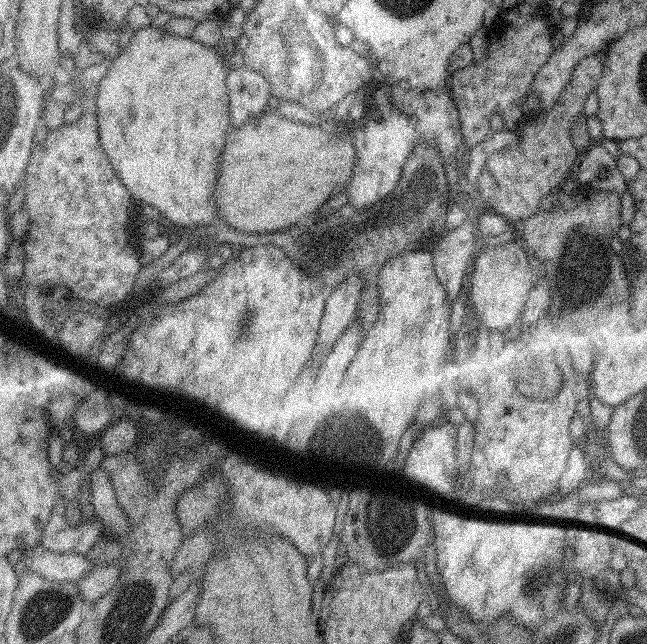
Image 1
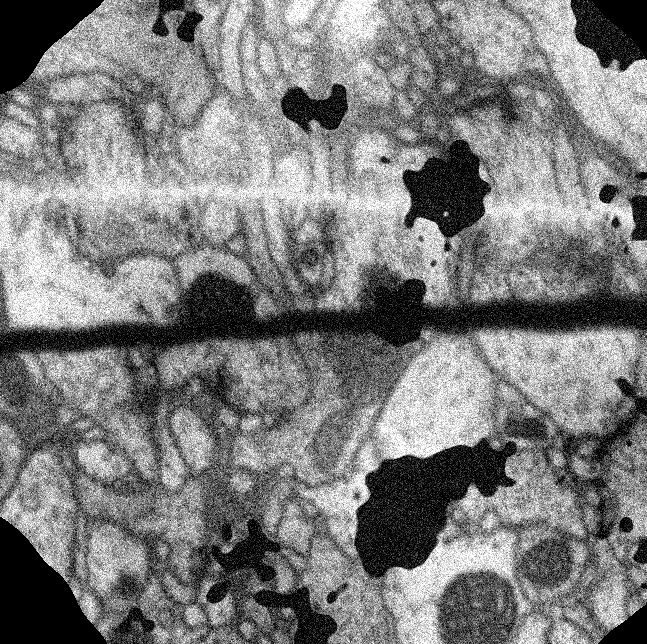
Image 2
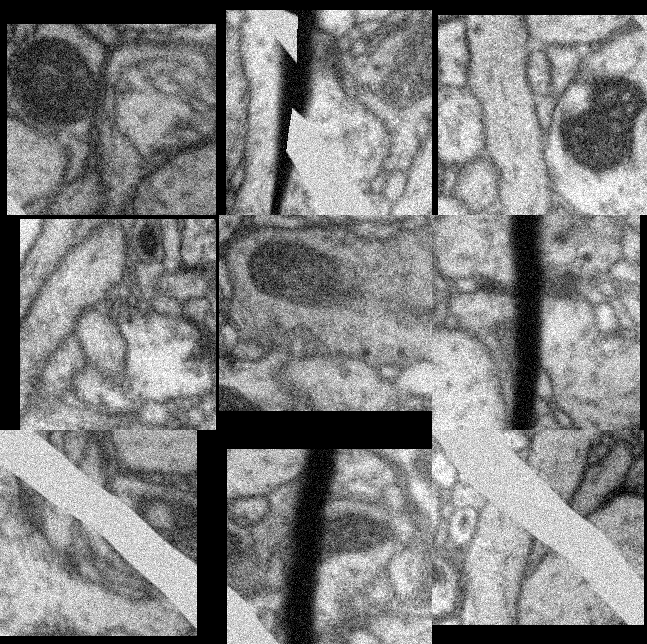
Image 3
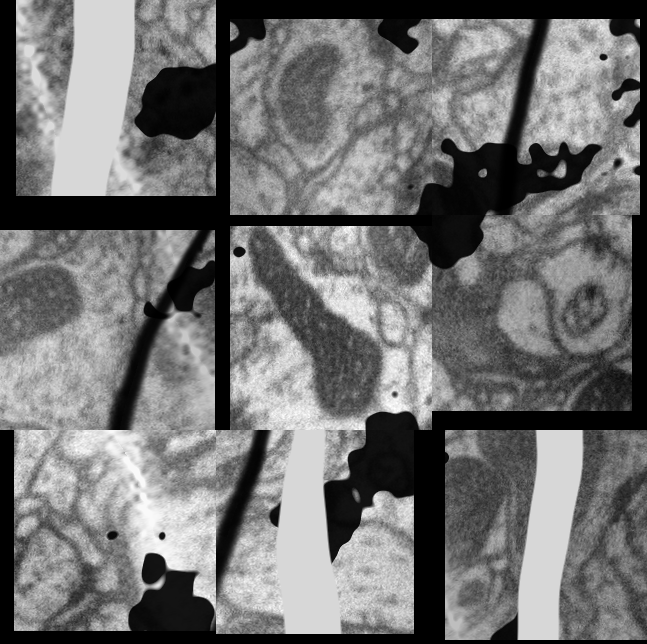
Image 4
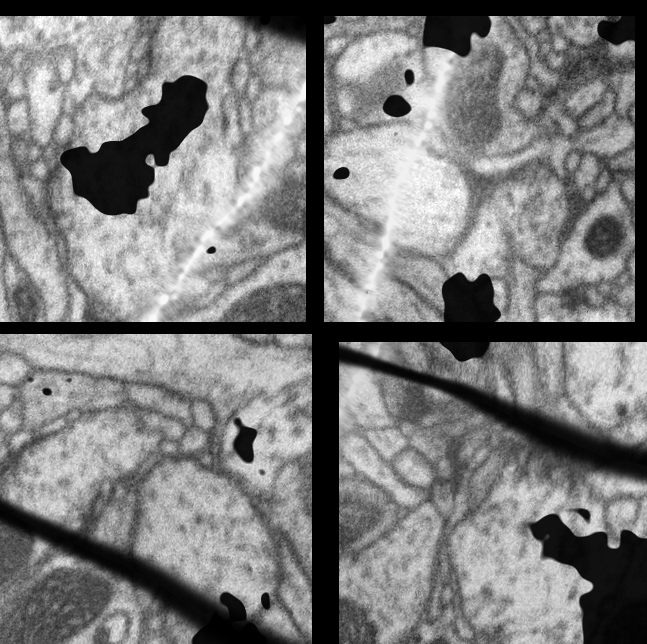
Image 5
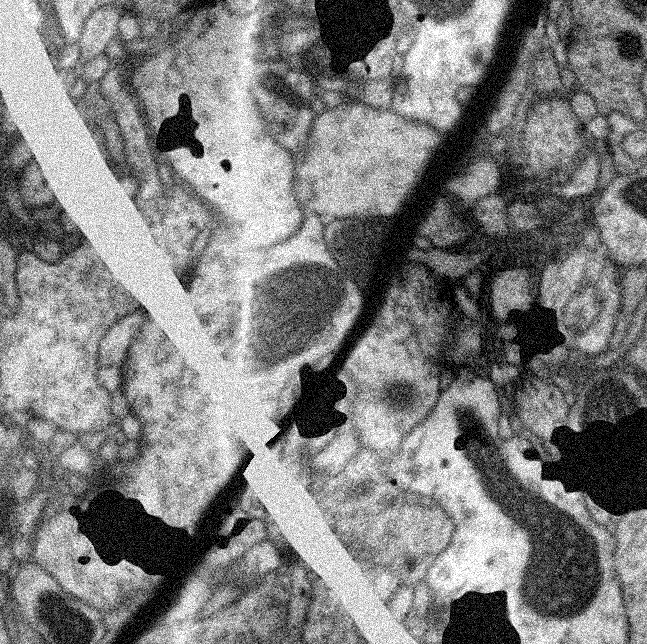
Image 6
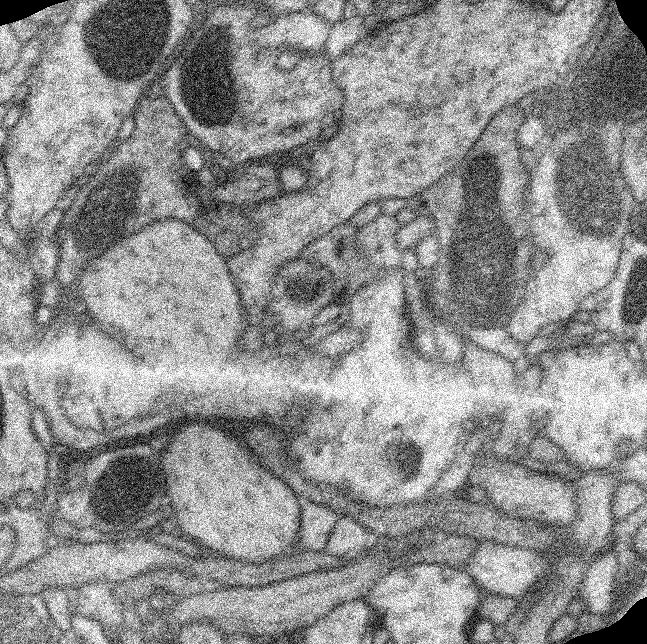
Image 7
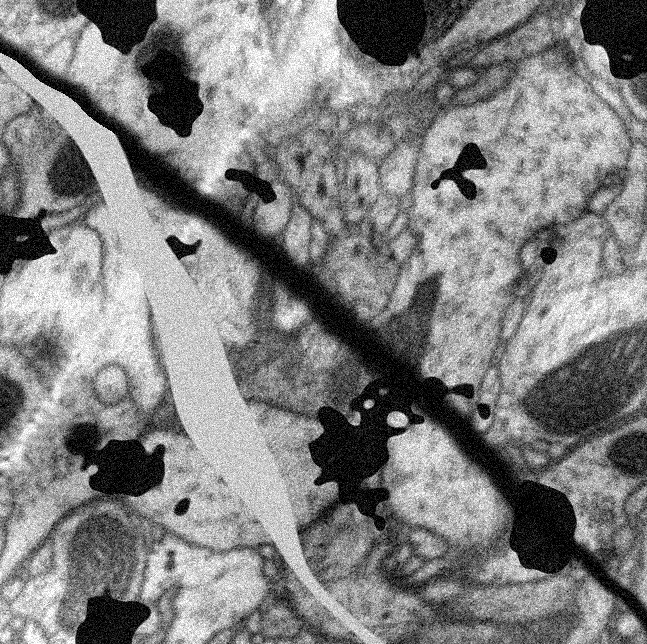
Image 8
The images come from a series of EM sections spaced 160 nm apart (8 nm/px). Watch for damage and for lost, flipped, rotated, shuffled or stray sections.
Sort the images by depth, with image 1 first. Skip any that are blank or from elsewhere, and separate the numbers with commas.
1, 2, 6, 4, 8, 5, 7, 3

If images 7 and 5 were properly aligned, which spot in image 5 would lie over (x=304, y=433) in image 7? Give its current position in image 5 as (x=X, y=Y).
(x=389, y=289)

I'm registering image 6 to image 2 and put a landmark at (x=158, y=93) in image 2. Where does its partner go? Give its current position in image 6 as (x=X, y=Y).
(x=255, y=631)

